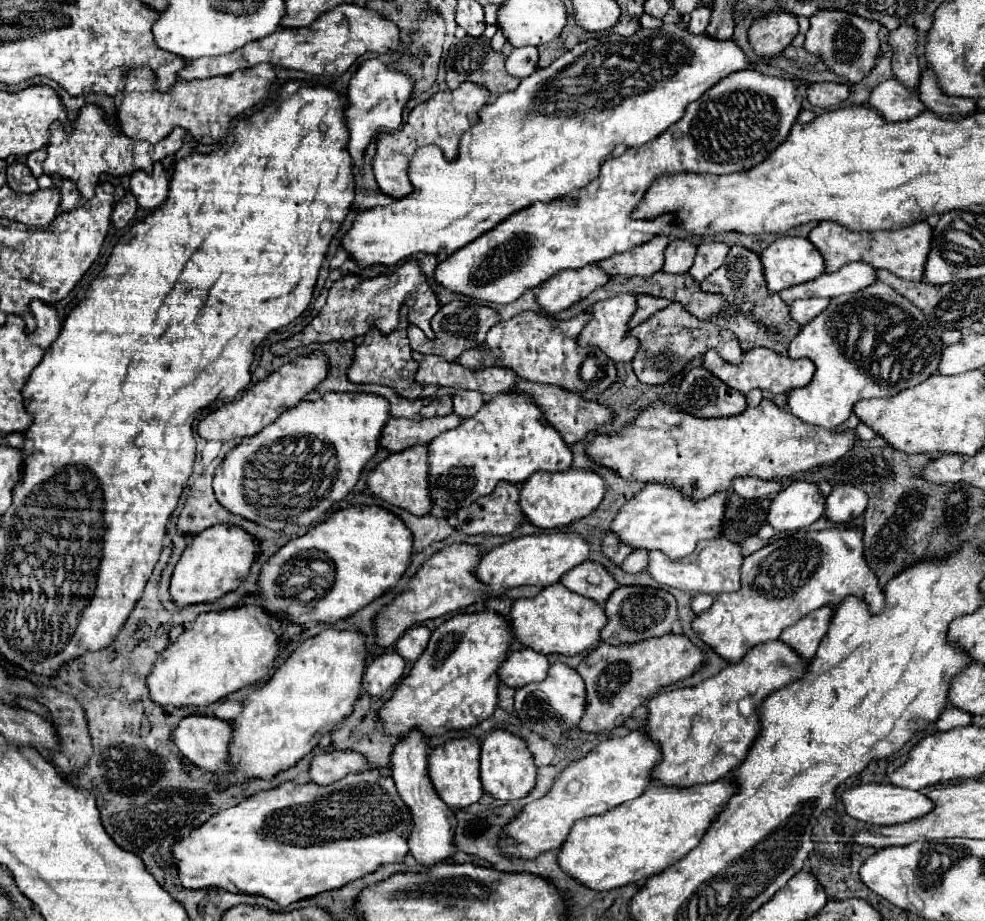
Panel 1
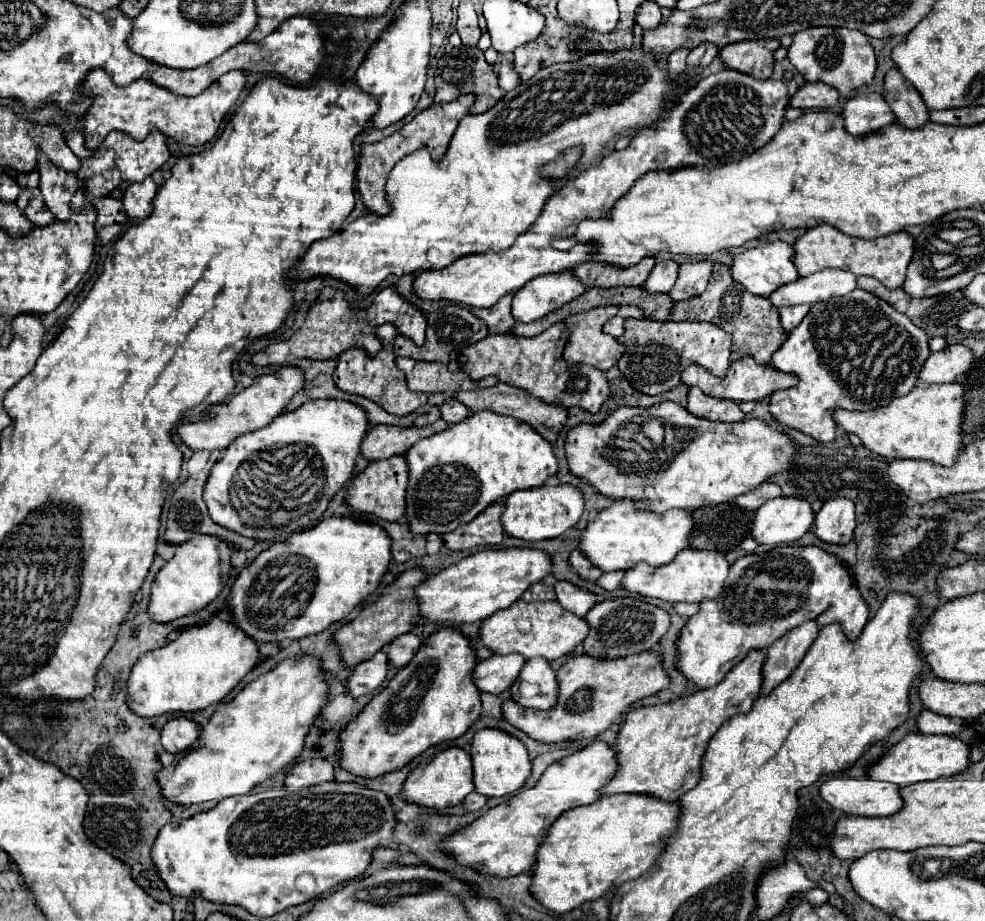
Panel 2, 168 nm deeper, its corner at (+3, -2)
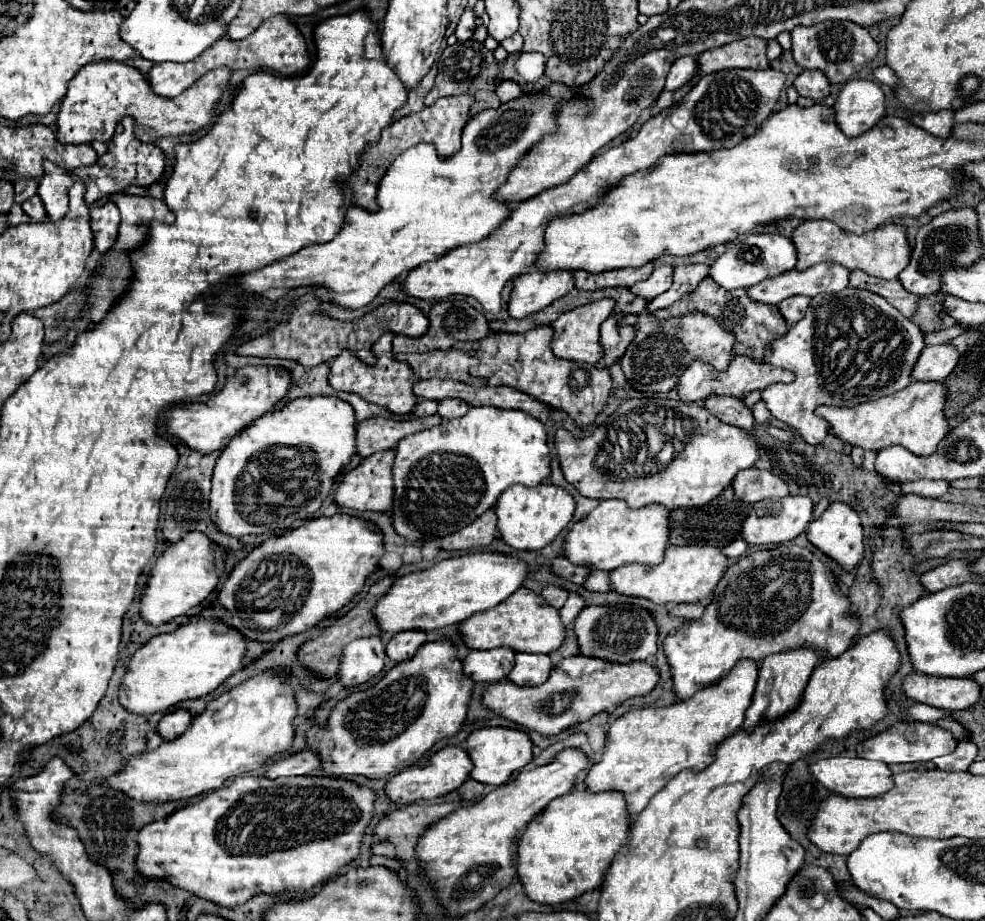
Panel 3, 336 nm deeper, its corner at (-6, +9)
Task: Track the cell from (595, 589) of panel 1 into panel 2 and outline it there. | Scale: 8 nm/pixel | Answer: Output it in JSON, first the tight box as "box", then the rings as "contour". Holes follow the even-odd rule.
{"box":[554,580,596,616],"contour":[[[558,580],[554,584],[554,590],[556,590],[556,596],[558,596],[558,602],[574,612],[576,616],[586,616],[588,610],[596,604],[596,594],[592,594],[590,590],[586,588],[580,588],[568,580]]]}

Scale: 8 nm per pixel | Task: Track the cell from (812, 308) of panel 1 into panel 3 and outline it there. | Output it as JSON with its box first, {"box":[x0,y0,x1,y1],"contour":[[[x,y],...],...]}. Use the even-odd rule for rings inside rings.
{"box":[777,297,809,323],"contour":[[[791,297],[791,299],[783,299],[783,303],[777,305],[777,309],[783,313],[787,323],[795,323],[799,319],[803,319],[807,307],[809,307],[809,297]]]}

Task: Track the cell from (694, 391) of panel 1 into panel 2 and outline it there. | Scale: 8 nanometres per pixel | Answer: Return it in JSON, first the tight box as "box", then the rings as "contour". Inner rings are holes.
{"box":[686,386,744,422],"contour":[[[698,386],[688,390],[688,404],[686,410],[698,418],[708,418],[716,422],[740,422],[744,418],[744,412],[738,408],[736,402],[722,400],[722,398],[710,398],[708,394],[702,394]]]}

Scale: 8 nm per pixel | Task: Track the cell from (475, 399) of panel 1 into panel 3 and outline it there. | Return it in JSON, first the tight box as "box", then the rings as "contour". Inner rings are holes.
{"box":[439,399,467,419],"contour":[[[445,399],[439,401],[439,415],[443,419],[455,419],[455,417],[463,417],[463,413],[467,413],[467,403],[459,401],[459,399]]]}

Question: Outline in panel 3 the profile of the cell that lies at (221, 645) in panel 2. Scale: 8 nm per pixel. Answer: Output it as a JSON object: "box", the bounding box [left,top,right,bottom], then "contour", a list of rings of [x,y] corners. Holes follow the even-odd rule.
{"box":[119,619,247,715],"contour":[[[191,619],[189,623],[177,627],[171,633],[155,635],[131,657],[127,665],[127,673],[121,679],[121,689],[125,695],[119,695],[119,703],[135,715],[153,715],[157,711],[167,711],[169,707],[181,701],[203,697],[215,691],[233,671],[239,671],[243,667],[241,659],[245,655],[245,645],[247,645],[247,639],[243,639],[239,631],[213,619]]]}

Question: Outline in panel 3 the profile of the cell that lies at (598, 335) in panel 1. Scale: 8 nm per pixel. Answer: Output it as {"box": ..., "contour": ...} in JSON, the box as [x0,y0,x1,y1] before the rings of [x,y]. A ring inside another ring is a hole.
{"box":[551,299,615,365],"contour":[[[601,299],[583,307],[575,307],[563,315],[551,325],[553,329],[553,339],[551,339],[551,351],[559,359],[569,359],[569,361],[579,361],[579,363],[591,363],[595,365],[603,357],[603,347],[599,343],[599,327],[601,323],[611,315],[615,307],[613,299]]]}

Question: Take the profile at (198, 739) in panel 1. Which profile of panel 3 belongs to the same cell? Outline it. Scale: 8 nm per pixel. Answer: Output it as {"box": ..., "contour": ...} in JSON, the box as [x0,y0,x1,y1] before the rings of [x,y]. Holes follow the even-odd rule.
{"box":[157,709,193,741],"contour":[[[177,709],[177,711],[173,711],[173,713],[167,713],[167,715],[159,721],[157,733],[159,733],[161,739],[165,739],[165,741],[177,739],[179,735],[185,733],[185,729],[189,727],[191,719],[193,719],[193,715],[191,715],[189,711],[185,711],[185,709]]]}

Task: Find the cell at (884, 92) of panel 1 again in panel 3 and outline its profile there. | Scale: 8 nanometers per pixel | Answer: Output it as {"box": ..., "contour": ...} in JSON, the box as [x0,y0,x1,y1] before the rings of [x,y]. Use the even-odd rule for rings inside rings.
{"box":[833,79,885,137],"contour":[[[851,79],[843,85],[833,109],[837,127],[849,137],[857,137],[885,115],[885,95],[873,81]]]}

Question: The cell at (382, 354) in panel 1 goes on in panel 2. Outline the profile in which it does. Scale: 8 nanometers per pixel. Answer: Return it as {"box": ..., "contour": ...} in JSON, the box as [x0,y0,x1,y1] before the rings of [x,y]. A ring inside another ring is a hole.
{"box":[334,324,428,416],"contour":[[[384,324],[382,328],[376,330],[376,334],[384,340],[384,348],[376,356],[368,356],[364,348],[350,348],[350,350],[342,352],[338,356],[338,366],[336,366],[336,372],[334,372],[334,382],[344,392],[360,394],[360,396],[366,396],[366,398],[374,400],[376,404],[380,404],[390,414],[406,416],[406,414],[418,410],[420,406],[424,406],[428,402],[428,396],[426,394],[414,394],[412,390],[408,390],[406,376],[396,366],[394,338],[396,338],[398,332],[394,330],[394,326]]]}

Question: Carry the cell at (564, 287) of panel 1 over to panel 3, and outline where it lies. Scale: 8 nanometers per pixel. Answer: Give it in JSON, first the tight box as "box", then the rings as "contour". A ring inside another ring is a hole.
{"box":[509,269,573,319],"contour":[[[531,269],[519,275],[513,283],[511,299],[509,299],[509,315],[513,319],[523,319],[547,305],[555,299],[563,297],[573,289],[573,273],[571,271],[539,271]]]}

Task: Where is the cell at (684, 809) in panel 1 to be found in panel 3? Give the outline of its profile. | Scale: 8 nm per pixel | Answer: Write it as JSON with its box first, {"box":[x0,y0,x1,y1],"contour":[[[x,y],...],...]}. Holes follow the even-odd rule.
{"box":[517,789,631,905],"contour":[[[583,789],[553,799],[535,819],[531,819],[531,823],[527,823],[517,841],[517,879],[523,885],[525,895],[541,905],[561,905],[597,889],[603,881],[605,869],[611,865],[611,859],[627,843],[629,823],[631,817],[627,815],[625,797],[615,791],[591,793]]]}

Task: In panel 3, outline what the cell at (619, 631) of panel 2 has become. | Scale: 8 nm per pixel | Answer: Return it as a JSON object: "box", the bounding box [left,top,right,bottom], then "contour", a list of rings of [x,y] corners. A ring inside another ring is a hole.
{"box":[575,605,657,663],"contour":[[[617,605],[585,607],[575,619],[575,635],[579,653],[611,663],[647,661],[657,653],[657,625],[653,617],[639,607],[621,609]]]}

